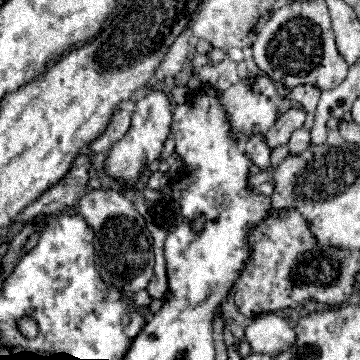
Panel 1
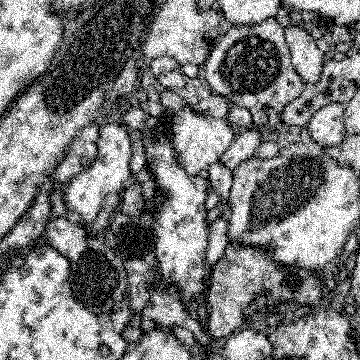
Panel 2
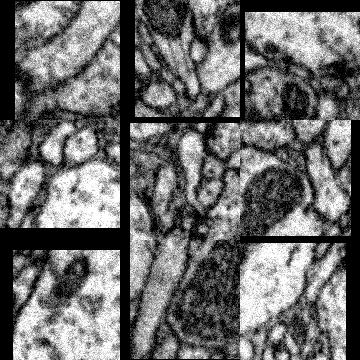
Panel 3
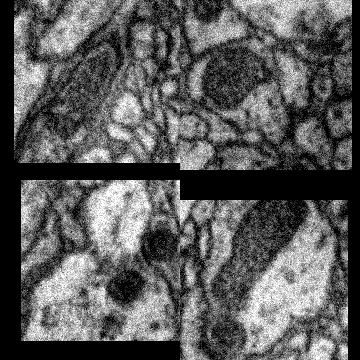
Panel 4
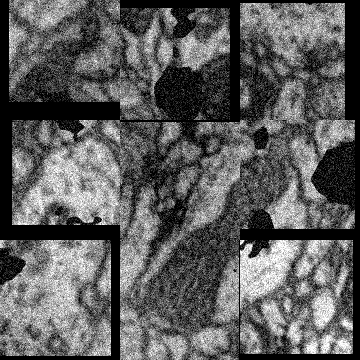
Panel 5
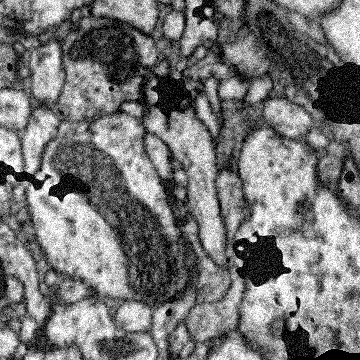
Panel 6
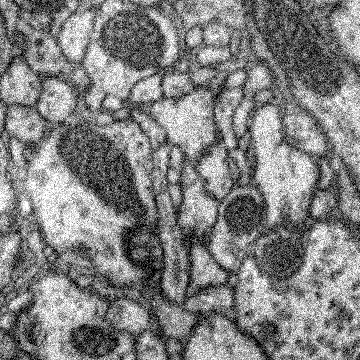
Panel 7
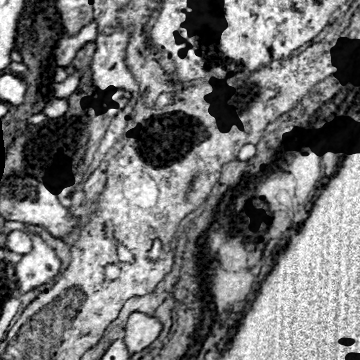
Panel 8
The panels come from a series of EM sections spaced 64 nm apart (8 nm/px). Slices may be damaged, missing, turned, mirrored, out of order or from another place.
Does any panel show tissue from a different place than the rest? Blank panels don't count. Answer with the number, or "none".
8

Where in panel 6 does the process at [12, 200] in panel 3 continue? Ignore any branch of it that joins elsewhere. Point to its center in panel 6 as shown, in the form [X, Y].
[329, 169]

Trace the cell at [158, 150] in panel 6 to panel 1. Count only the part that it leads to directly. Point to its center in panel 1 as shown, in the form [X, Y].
[286, 125]

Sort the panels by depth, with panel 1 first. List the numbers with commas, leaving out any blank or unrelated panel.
1, 2, 7, 4, 6, 5, 3

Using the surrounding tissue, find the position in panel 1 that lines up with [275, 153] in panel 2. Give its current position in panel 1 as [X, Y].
[312, 141]

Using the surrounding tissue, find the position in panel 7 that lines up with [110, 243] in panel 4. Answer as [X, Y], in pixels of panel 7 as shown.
[293, 210]

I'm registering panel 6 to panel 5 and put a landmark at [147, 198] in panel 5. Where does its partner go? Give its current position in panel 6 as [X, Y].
[200, 175]

